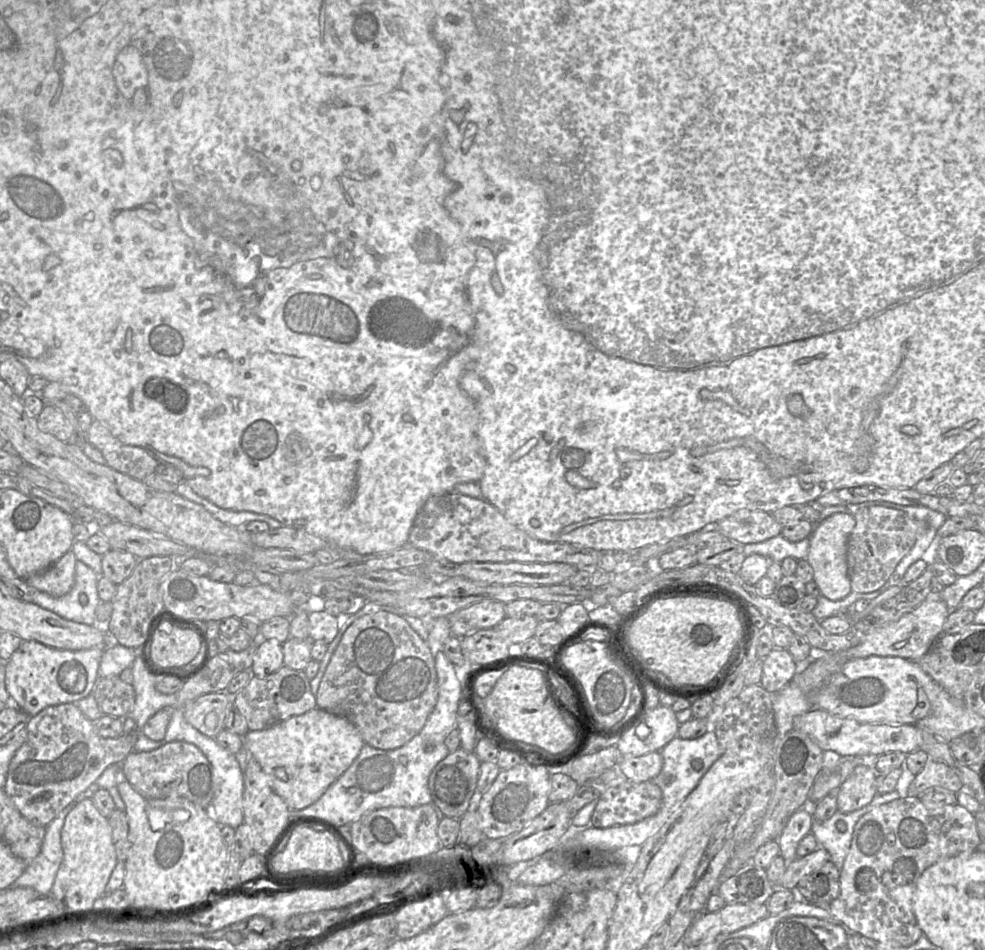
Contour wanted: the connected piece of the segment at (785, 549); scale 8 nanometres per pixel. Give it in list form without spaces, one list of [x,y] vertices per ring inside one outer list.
[[[777,535],[763,542],[743,545],[741,552],[745,556],[759,554],[771,562],[781,563],[787,557],[793,557],[796,560],[806,559],[809,546],[809,537],[799,542],[790,542],[783,536]]]

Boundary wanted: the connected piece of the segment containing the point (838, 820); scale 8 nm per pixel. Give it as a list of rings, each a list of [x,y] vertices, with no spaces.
[[[897,790],[885,794],[877,794],[866,806],[853,812],[837,811],[832,817],[824,821],[814,819],[811,833],[819,845],[826,849],[832,861],[841,871],[843,862],[849,853],[854,827],[858,820],[874,807],[899,799]]]

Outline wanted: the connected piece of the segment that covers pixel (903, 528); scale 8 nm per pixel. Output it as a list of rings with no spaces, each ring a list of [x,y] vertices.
[[[882,506],[860,509],[854,517],[855,527],[849,535],[846,552],[851,589],[859,593],[874,592],[887,582],[917,538],[927,531],[928,523],[913,520],[904,511]]]

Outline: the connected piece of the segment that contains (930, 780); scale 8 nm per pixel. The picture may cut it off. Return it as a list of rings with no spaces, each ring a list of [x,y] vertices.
[[[929,757],[924,768],[909,785],[908,796],[920,796],[931,787],[943,787],[957,793],[963,786],[959,776],[948,765]]]

